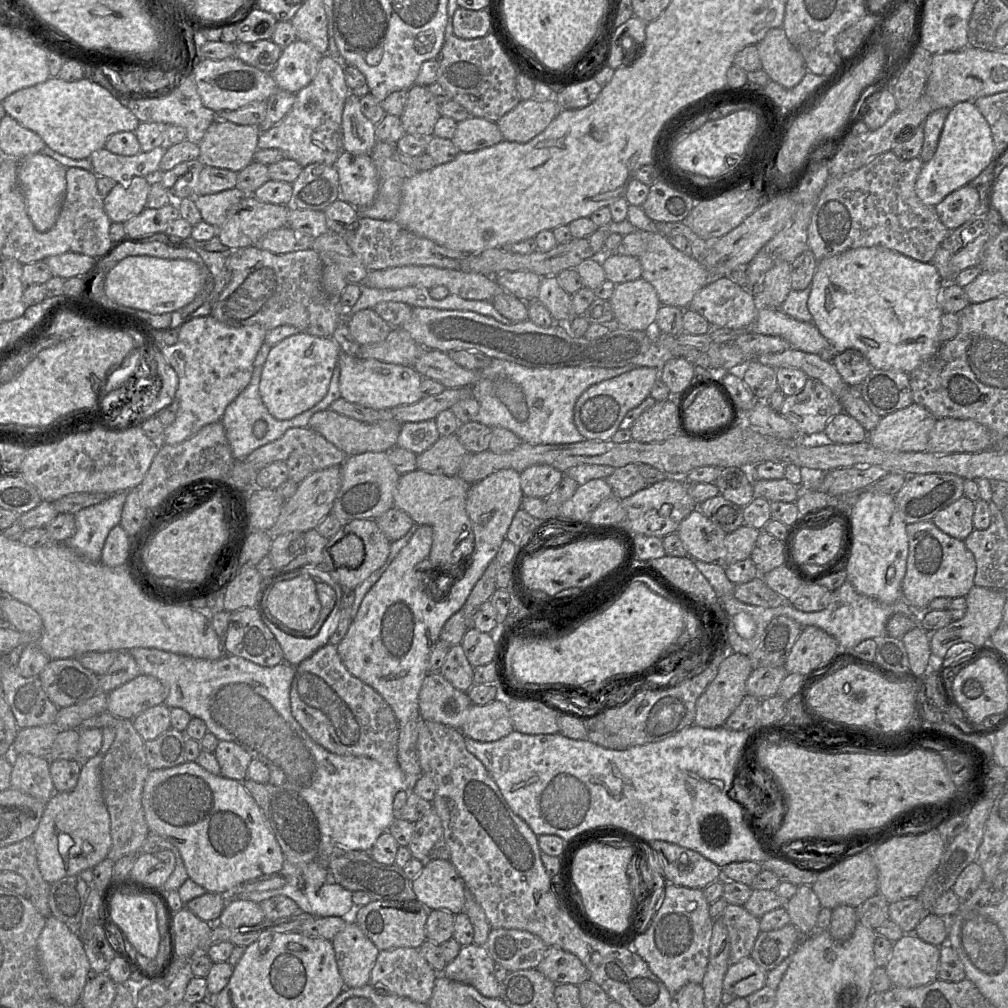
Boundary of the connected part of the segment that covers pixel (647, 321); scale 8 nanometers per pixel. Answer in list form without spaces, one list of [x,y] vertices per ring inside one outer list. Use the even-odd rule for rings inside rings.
[[[645,279],[616,284],[609,302],[614,313],[615,326],[637,331],[655,328],[661,303],[656,289]]]

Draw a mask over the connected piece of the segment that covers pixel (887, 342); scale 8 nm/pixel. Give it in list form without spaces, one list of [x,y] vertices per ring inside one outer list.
[[[880,245],[851,249],[822,259],[810,284],[807,307],[812,322],[829,341],[835,353],[854,349],[863,354],[872,369],[909,373],[932,356],[939,346],[941,317],[939,297],[946,283],[932,263],[923,263]]]

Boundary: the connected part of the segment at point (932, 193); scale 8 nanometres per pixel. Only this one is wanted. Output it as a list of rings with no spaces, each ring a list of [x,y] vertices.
[[[973,101],[957,103],[948,110],[939,138],[937,150],[931,160],[924,163],[916,180],[915,193],[926,205],[936,206],[953,191],[968,185],[984,169],[994,155],[990,126]]]

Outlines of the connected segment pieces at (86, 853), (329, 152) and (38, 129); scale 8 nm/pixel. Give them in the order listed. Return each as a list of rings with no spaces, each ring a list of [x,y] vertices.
[[[104,755],[82,762],[76,787],[71,792],[55,792],[46,807],[37,829],[31,836],[43,879],[50,883],[82,870],[94,868],[107,858],[112,845],[110,815],[104,802],[100,770]]]
[[[323,55],[314,79],[296,93],[289,113],[275,126],[260,132],[257,148],[281,150],[285,158],[295,160],[302,167],[312,163],[333,165],[343,152],[342,113],[349,96],[344,77],[344,64]]]
[[[50,77],[42,83],[22,88],[2,101],[6,113],[24,127],[37,133],[52,150],[72,159],[85,159],[104,148],[107,139],[117,132],[135,132],[140,121],[118,98],[107,89],[86,78],[67,82]]]

